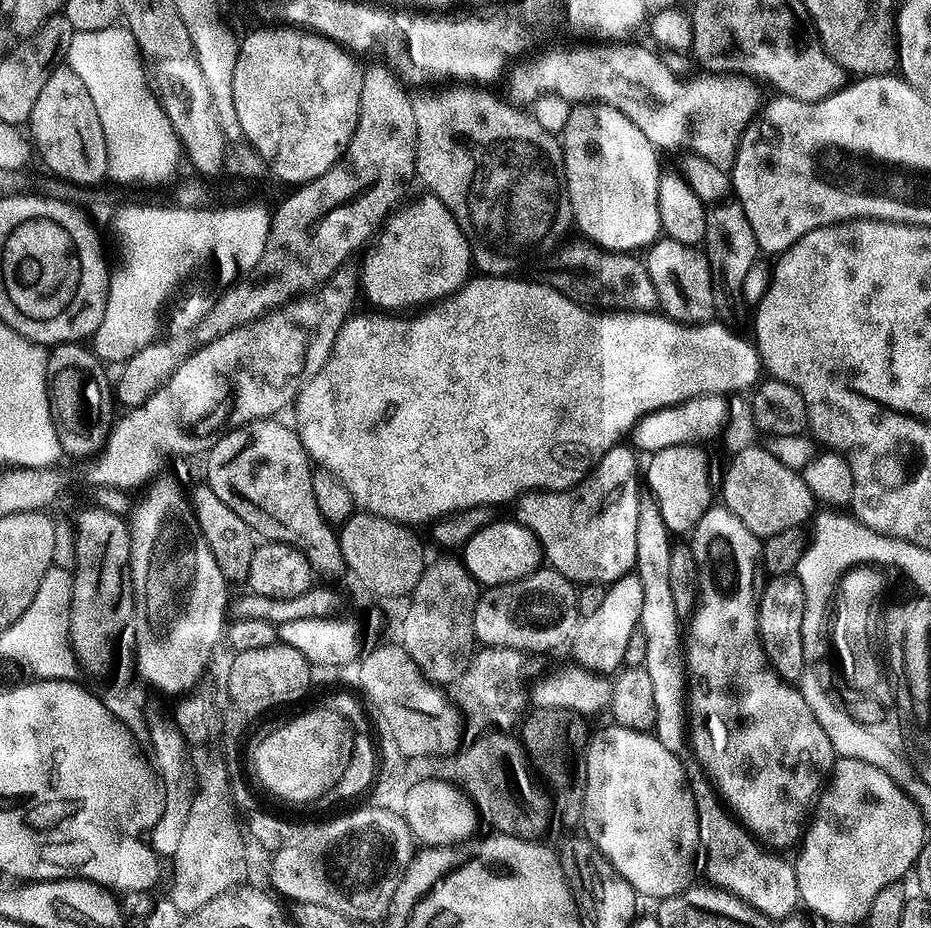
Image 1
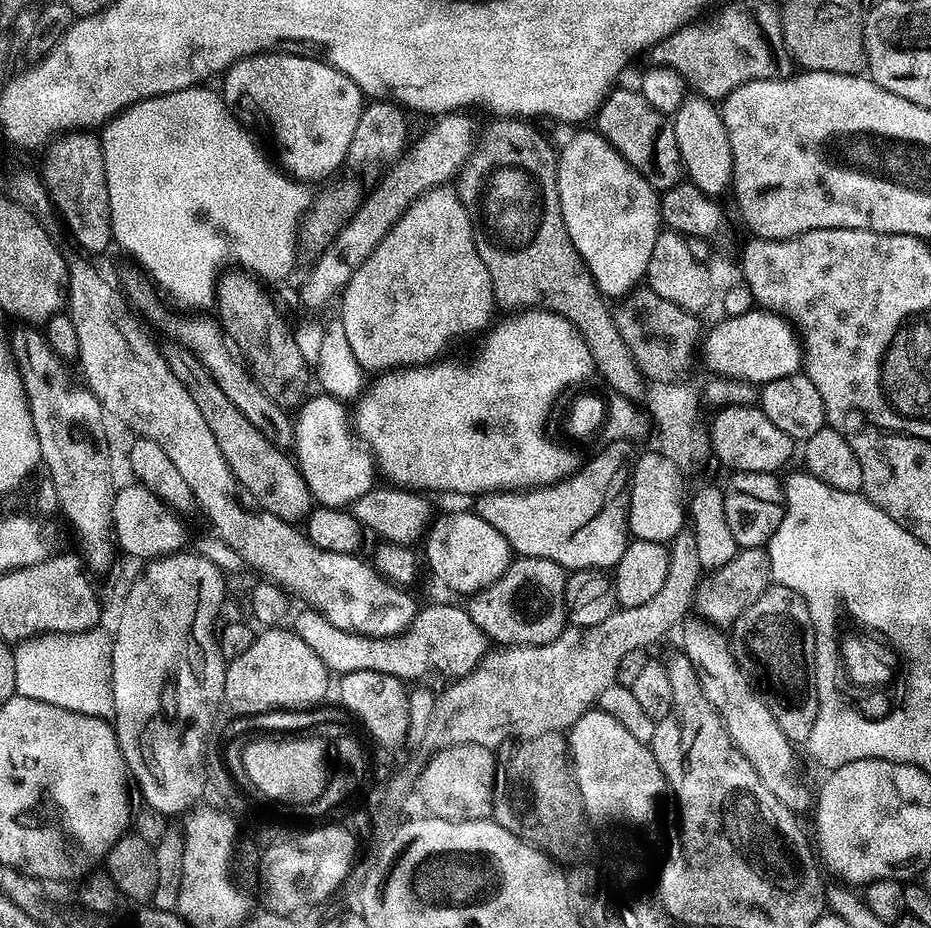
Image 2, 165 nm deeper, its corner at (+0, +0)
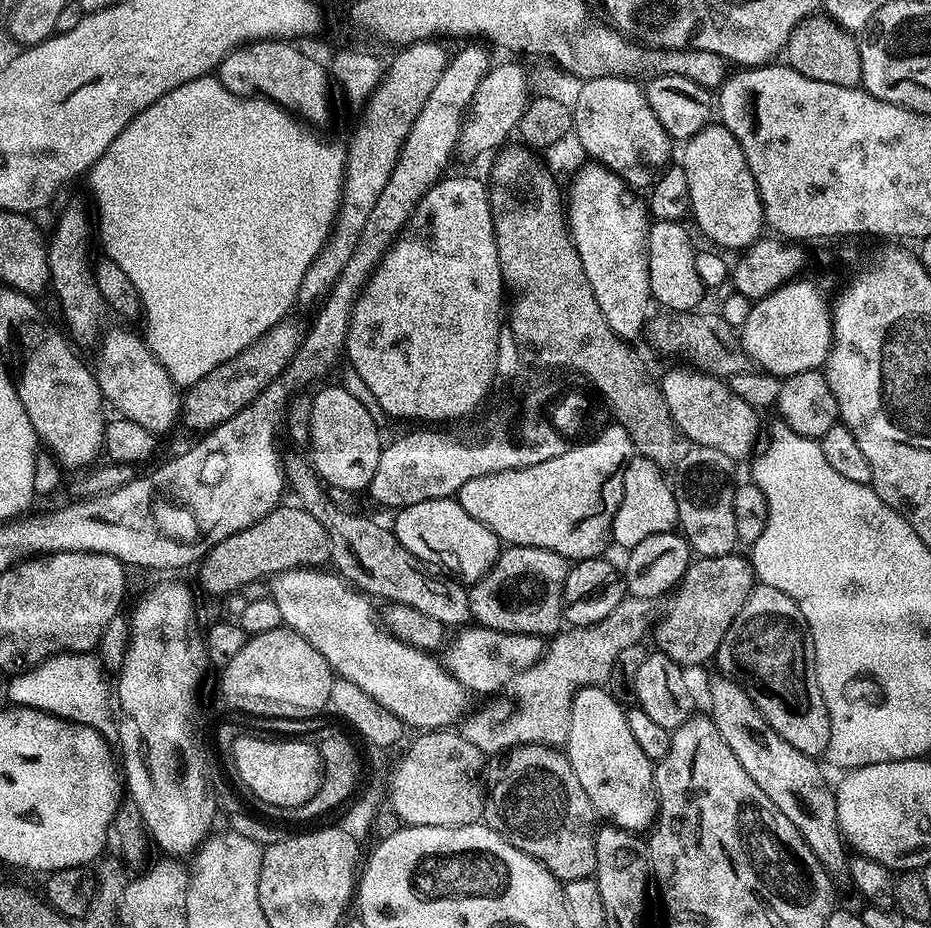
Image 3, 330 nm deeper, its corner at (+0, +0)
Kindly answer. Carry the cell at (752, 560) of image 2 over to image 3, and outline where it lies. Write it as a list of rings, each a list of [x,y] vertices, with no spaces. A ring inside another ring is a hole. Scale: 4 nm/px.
[[[740,554],[693,559],[686,574],[671,593],[668,616],[655,621],[655,647],[681,666],[704,664],[707,660],[709,663],[720,649],[722,638],[726,638],[726,630],[730,630],[738,610],[742,610],[753,587],[752,565],[745,557],[743,560]]]

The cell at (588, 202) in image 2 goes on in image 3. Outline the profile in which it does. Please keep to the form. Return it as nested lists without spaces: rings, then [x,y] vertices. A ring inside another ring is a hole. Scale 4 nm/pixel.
[[[595,162],[585,163],[579,172],[575,175],[576,181],[572,184],[572,201],[569,199],[566,204],[566,222],[570,227],[570,235],[573,244],[576,245],[576,253],[582,258],[582,266],[586,270],[586,278],[590,278],[590,290],[594,290],[594,298],[598,302],[598,306],[602,310],[602,318],[606,318],[606,322],[610,326],[610,330],[614,330],[614,334],[618,334],[621,340],[632,342],[632,339],[639,334],[644,328],[644,323],[648,320],[648,304],[650,305],[650,270],[648,269],[648,229],[650,227],[650,213],[646,207],[645,201],[640,200],[631,191],[626,190],[626,185],[619,176],[614,175],[611,170],[604,168],[601,164]]]

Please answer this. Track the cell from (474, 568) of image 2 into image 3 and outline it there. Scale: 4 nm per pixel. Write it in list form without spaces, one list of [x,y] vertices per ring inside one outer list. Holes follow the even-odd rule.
[[[449,498],[446,500],[418,502],[414,506],[399,509],[395,516],[396,521],[391,521],[390,527],[396,533],[398,542],[402,542],[402,546],[406,546],[406,550],[410,550],[410,554],[422,558],[428,564],[459,578],[461,581],[475,582],[483,578],[492,569],[494,562],[501,554],[501,540],[486,526],[482,526],[482,522],[470,518],[470,514],[466,514],[466,510],[462,510],[459,499]]]

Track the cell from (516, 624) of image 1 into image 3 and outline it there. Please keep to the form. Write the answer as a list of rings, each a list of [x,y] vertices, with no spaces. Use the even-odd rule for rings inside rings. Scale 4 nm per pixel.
[[[505,547],[494,562],[492,569],[468,588],[468,597],[475,623],[499,632],[530,634],[545,638],[554,637],[557,632],[561,631],[563,625],[560,623],[563,622],[564,611],[566,611],[564,587],[569,567],[569,561],[563,560],[558,554],[545,548]]]

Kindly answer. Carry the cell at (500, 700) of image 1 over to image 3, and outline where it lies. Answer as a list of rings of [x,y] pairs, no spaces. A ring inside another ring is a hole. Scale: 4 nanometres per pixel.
[[[633,595],[627,599],[618,601],[612,613],[601,618],[600,624],[557,632],[539,662],[512,679],[512,700],[500,700],[463,721],[462,734],[466,742],[474,742],[474,746],[485,754],[504,754],[522,744],[544,744],[548,748],[567,745],[570,710],[576,691],[607,685],[614,662],[618,662],[618,654],[622,654],[626,646],[641,643],[647,632],[649,635],[653,601]]]

